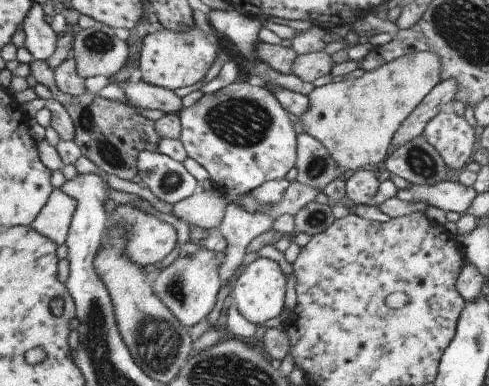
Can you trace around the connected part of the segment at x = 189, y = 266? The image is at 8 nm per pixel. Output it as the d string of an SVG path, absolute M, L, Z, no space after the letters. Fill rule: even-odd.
M203 248L188 257L176 258L159 273L153 283L155 293L188 328L207 319L219 301L221 263L215 259L215 253Z

